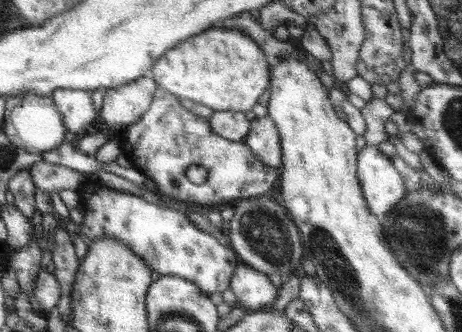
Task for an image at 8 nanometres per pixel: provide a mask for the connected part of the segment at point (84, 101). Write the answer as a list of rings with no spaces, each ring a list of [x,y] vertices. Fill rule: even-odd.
[[[56,88],[51,98],[62,114],[67,131],[81,136],[95,126],[96,109],[90,92],[83,89]]]

